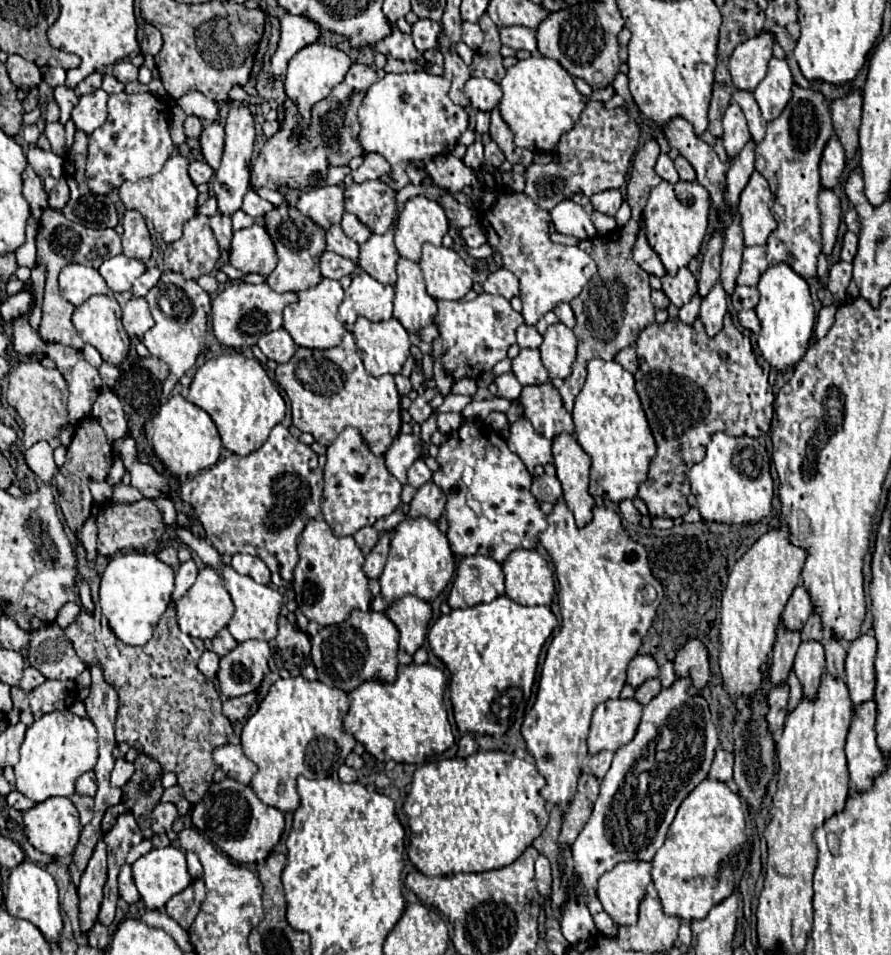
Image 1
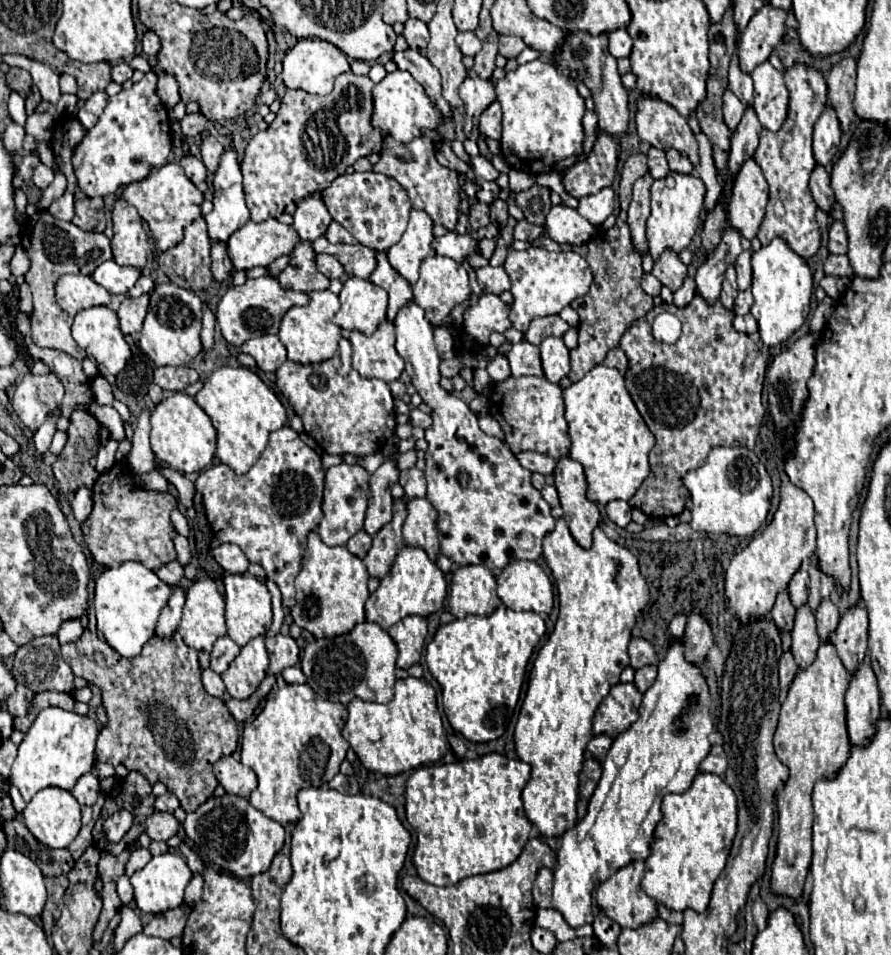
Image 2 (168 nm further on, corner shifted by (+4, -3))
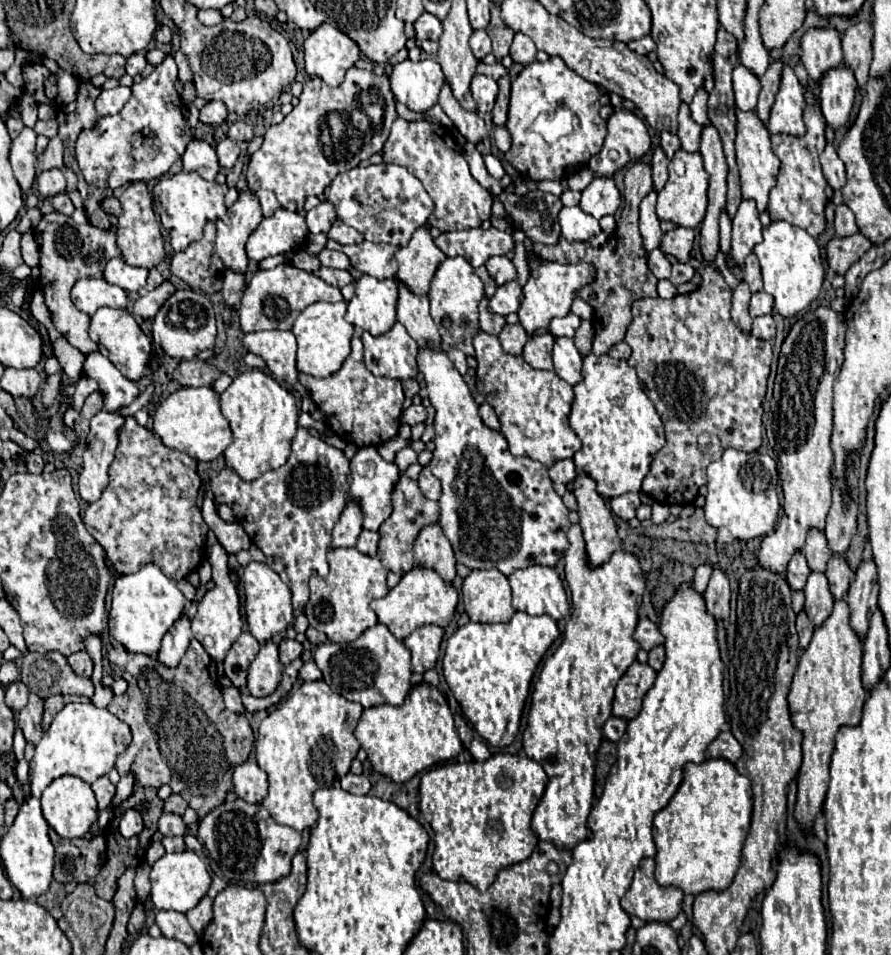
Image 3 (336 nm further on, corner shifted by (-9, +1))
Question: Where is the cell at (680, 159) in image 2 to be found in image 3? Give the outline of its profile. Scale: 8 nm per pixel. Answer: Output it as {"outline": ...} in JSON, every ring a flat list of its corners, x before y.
{"outline":[[681,105,679,109,679,141,681,149,687,153,697,153,699,151,699,141,701,141,701,127,691,119,689,105]]}

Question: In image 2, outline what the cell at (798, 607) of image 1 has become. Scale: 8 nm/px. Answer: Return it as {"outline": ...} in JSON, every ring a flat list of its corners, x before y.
{"outline":[[802,565,802,567,794,573,792,581,788,583,790,597,794,597,794,607,802,605,802,601,806,601,806,599,808,599,808,581,810,581,808,571,806,571,806,567]]}

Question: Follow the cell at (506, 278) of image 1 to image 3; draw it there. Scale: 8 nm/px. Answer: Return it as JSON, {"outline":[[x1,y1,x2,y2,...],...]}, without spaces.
{"outline":[[491,257,485,263,485,267,487,267,489,275,495,279,497,285,505,285,507,281,515,281,517,279,517,269,507,257]]}

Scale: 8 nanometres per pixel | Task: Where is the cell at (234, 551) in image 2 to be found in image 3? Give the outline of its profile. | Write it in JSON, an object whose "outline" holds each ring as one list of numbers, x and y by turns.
{"outline":[[207,493,203,499,203,519,209,525,209,529,215,533,217,541,223,545,223,549,229,555,237,555,239,551,249,551,251,549,251,539,247,533,241,529,239,523,225,523,215,509,213,497]]}

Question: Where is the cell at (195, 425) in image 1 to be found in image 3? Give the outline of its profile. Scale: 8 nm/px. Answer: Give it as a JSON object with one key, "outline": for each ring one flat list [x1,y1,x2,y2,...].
{"outline":[[183,387,163,399,153,413,153,431,169,449,187,453,195,461,217,459,233,439,229,421,223,417,217,393,211,387]]}

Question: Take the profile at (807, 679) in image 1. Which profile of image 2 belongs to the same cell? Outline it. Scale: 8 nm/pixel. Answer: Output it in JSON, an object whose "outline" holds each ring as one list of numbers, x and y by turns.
{"outline":[[808,603,796,609,794,629,792,629,792,653,800,669,806,669,810,661,814,661,814,653,818,651,820,639,816,633,816,621,814,611]]}

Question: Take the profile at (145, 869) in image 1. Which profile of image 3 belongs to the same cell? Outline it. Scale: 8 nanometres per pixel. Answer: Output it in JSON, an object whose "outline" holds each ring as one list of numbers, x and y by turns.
{"outline":[[189,849,181,853,165,853,151,867,151,901,157,909,187,913,201,901,201,897,209,891,209,887,211,887,211,875,207,871,207,865]]}

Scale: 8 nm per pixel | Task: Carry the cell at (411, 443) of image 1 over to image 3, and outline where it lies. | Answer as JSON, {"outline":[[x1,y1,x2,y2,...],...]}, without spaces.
{"outline":[[361,447,357,455,351,459,351,497,359,501,363,511,363,527,369,531,377,531,381,523,391,515,391,493,395,489,395,481,399,481,401,471,395,463,385,461,375,447]]}

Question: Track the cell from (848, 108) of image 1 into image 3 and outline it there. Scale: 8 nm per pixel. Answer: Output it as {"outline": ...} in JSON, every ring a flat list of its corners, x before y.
{"outline":[[857,23,857,25,849,27,843,35,845,65,853,71,859,89,865,89,867,79,869,79,871,39,873,39,873,31,871,31,869,23]]}

